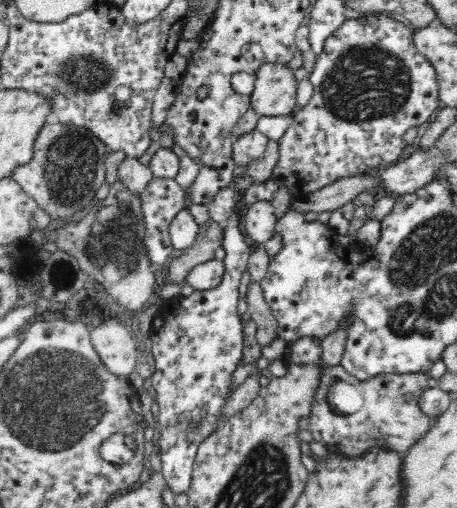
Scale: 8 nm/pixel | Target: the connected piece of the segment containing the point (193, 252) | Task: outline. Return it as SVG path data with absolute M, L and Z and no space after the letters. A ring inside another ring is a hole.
M210 219L199 225L196 241L167 264L170 265L170 281L182 283L196 265L213 260L214 251L221 247L221 243L222 225Z

